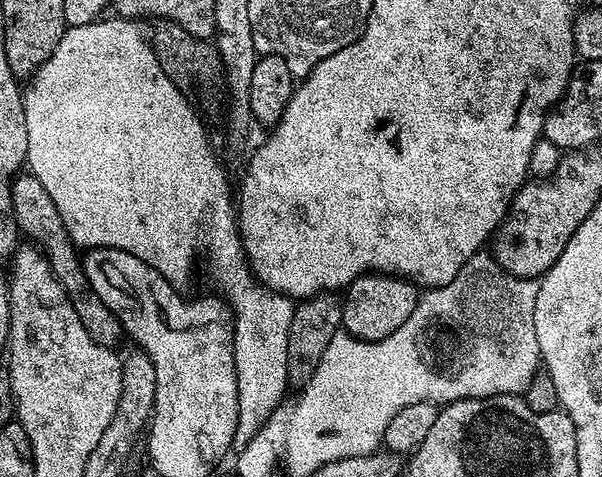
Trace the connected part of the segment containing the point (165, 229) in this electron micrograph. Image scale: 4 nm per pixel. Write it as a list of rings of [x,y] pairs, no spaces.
[[[124,16],[107,17],[82,26],[68,27],[59,40],[55,52],[51,52],[49,59],[37,69],[28,83],[23,94],[27,128],[27,156],[25,157],[27,170],[39,180],[39,184],[43,184],[43,188],[47,188],[47,196],[51,196],[51,200],[55,202],[55,208],[59,210],[59,216],[67,232],[78,247],[114,246],[123,252],[131,252],[131,256],[139,256],[139,260],[151,264],[151,268],[155,268],[159,276],[174,284],[187,281],[189,273],[193,270],[193,257],[197,254],[197,237],[200,234],[213,234],[213,270],[217,273],[218,280],[225,285],[223,298],[233,316],[233,364],[234,376],[237,377],[237,427],[233,440],[234,443],[244,444],[251,440],[251,436],[255,436],[257,429],[269,418],[270,411],[282,401],[281,381],[286,381],[287,378],[285,369],[287,332],[291,326],[295,302],[286,294],[274,292],[268,286],[261,285],[253,277],[253,271],[249,269],[245,249],[241,246],[239,222],[235,217],[235,194],[234,191],[233,194],[229,191],[229,178],[225,175],[220,160],[213,155],[213,150],[209,147],[209,138],[205,135],[206,123],[202,115],[194,109],[190,99],[181,91],[180,85],[173,81],[171,75],[163,72],[146,31],[144,34],[136,26],[138,24],[136,21]]]

